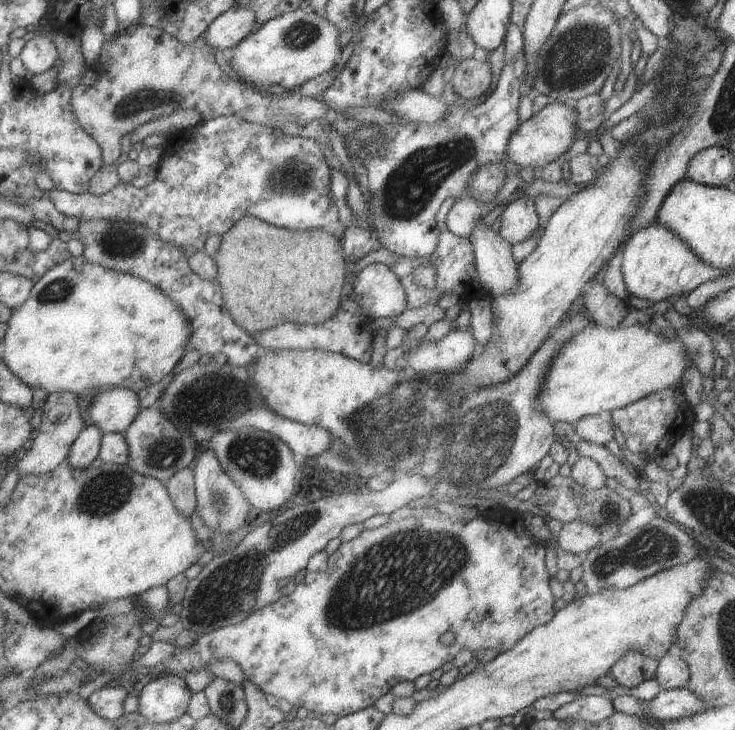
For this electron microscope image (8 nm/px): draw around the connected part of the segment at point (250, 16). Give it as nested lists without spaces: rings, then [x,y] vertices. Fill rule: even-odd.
[[[238,5],[212,24],[206,38],[214,50],[230,53],[260,28],[255,13]]]

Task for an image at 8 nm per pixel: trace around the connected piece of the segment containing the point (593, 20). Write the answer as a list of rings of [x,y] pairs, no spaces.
[[[590,2],[562,14],[537,55],[532,84],[533,93],[550,97],[553,103],[572,103],[600,92],[613,64],[620,60],[622,30],[616,24],[616,14],[600,3]]]

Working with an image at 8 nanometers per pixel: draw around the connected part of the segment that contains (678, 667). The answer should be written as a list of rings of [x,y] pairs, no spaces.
[[[675,650],[667,652],[659,659],[655,679],[661,689],[687,688],[690,679],[688,664]]]

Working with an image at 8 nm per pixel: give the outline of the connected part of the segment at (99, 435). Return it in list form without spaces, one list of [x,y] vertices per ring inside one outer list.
[[[95,424],[84,430],[73,447],[69,462],[74,469],[88,469],[101,458],[104,432]]]

